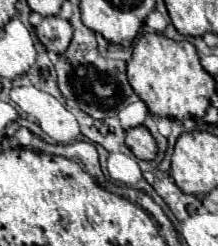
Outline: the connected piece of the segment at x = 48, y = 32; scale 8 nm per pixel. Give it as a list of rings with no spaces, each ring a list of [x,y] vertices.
[[[46,16],[36,26],[36,36],[46,46],[46,50],[52,50],[56,54],[64,54],[70,40],[72,40],[72,26],[64,18]]]

